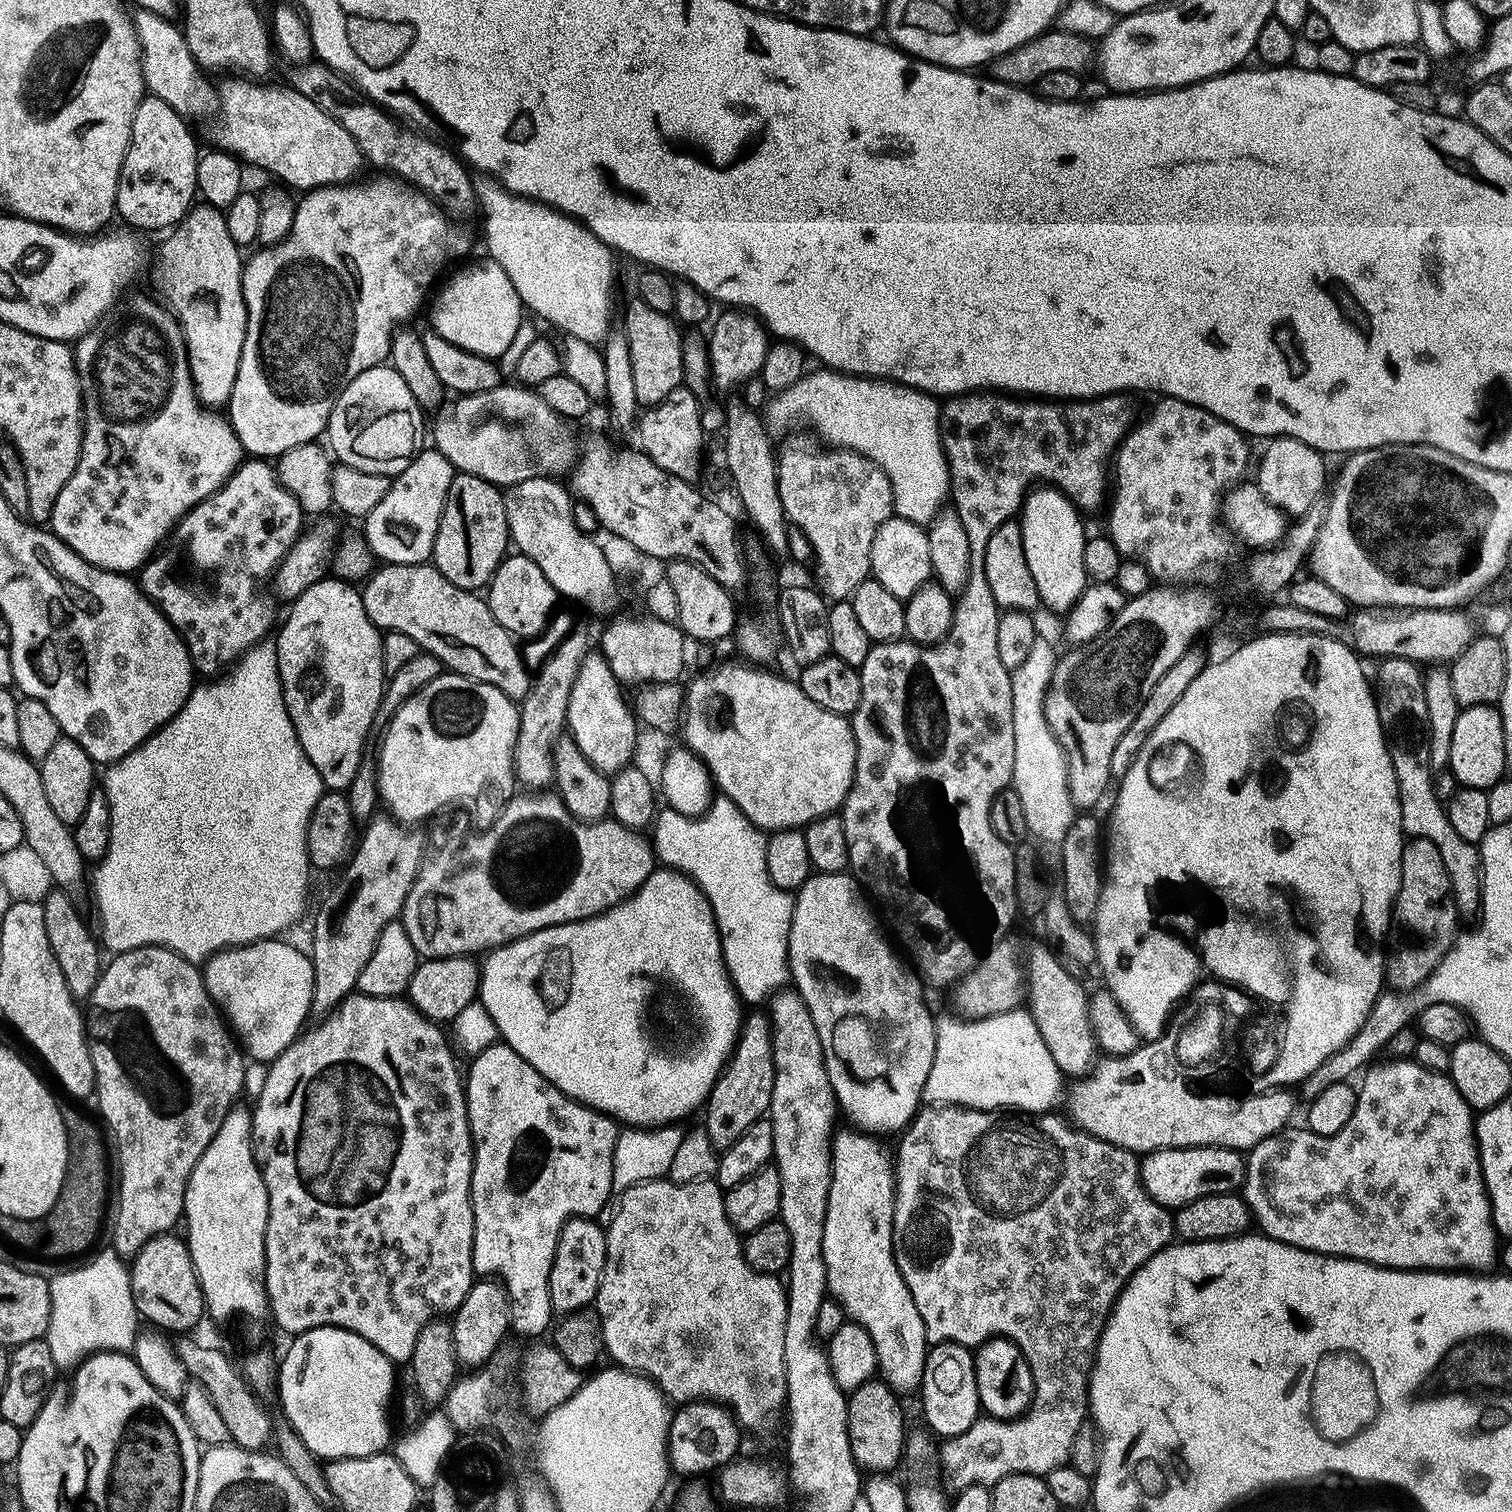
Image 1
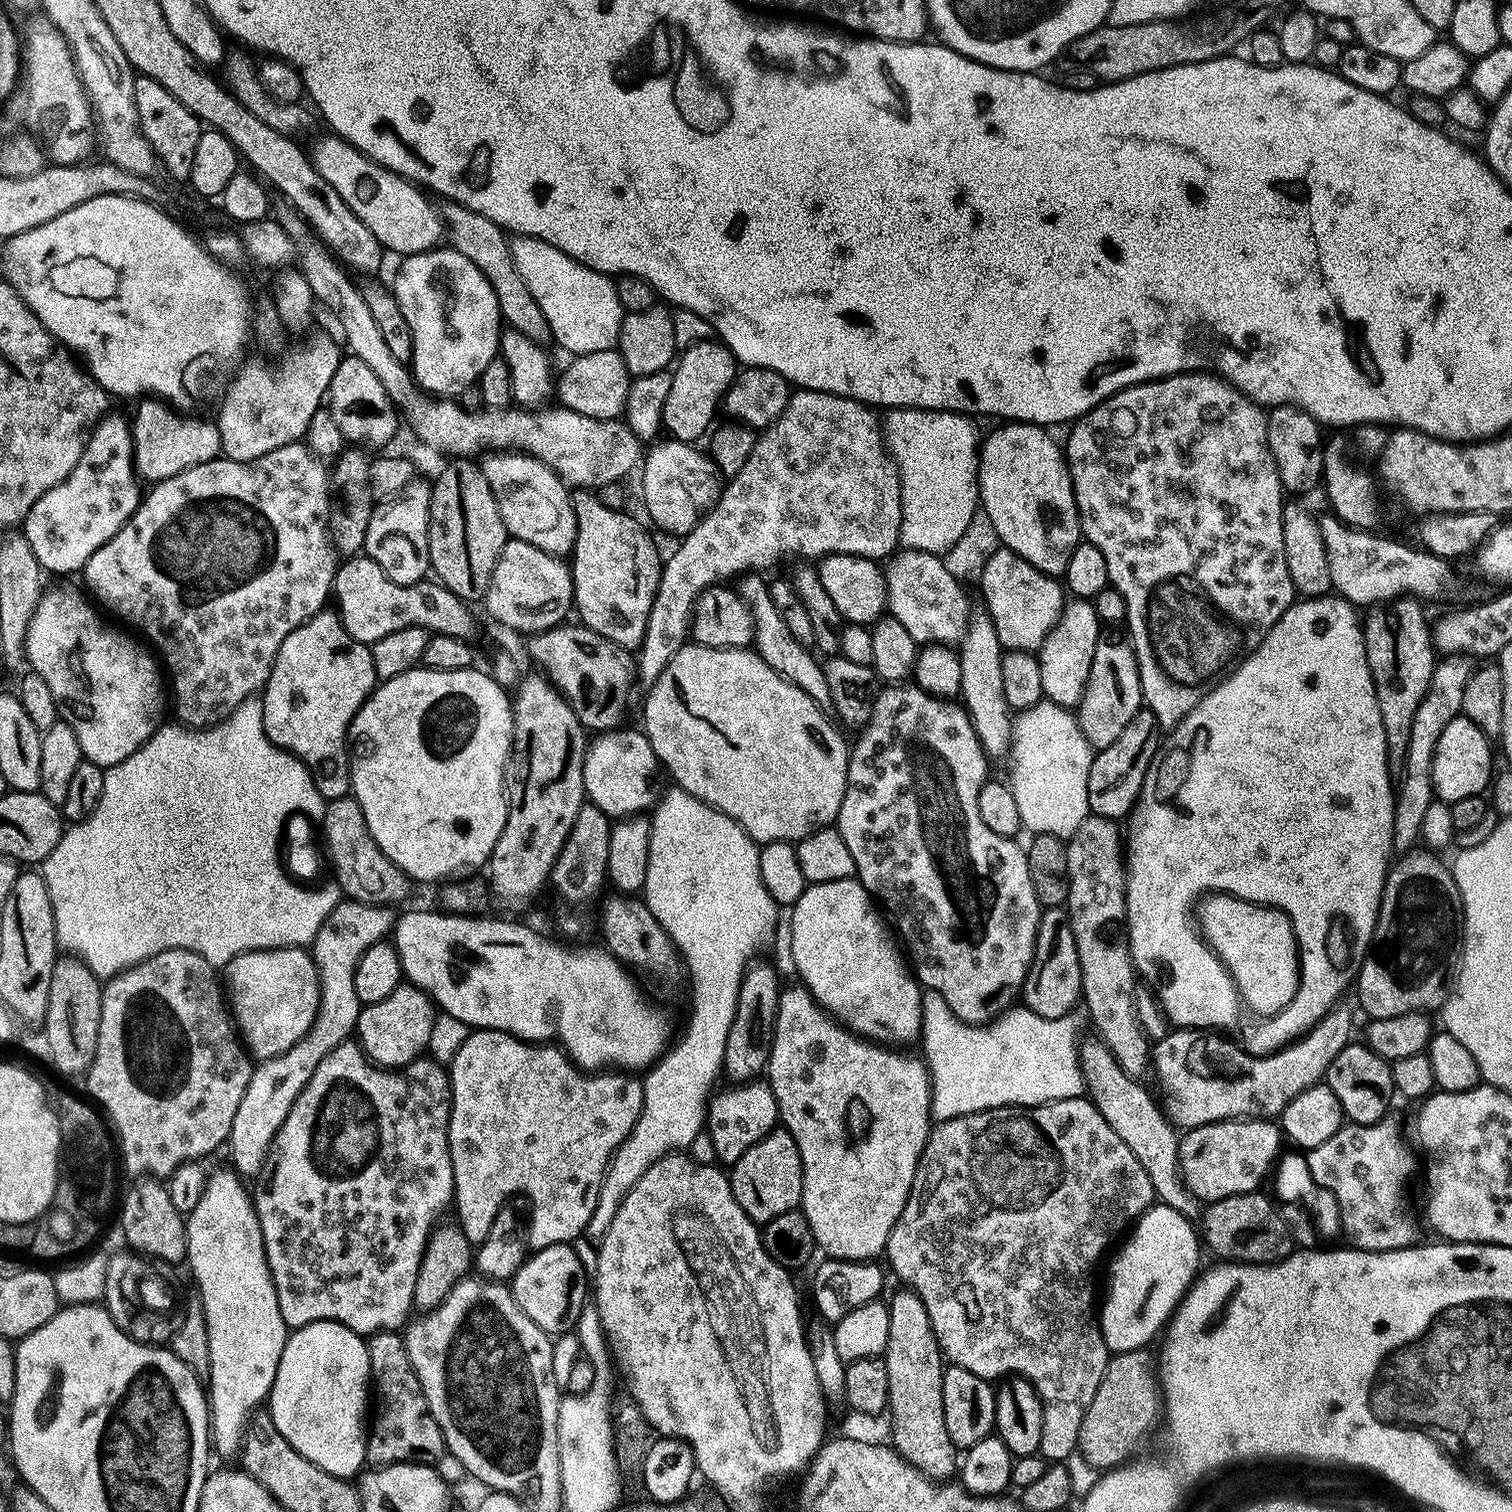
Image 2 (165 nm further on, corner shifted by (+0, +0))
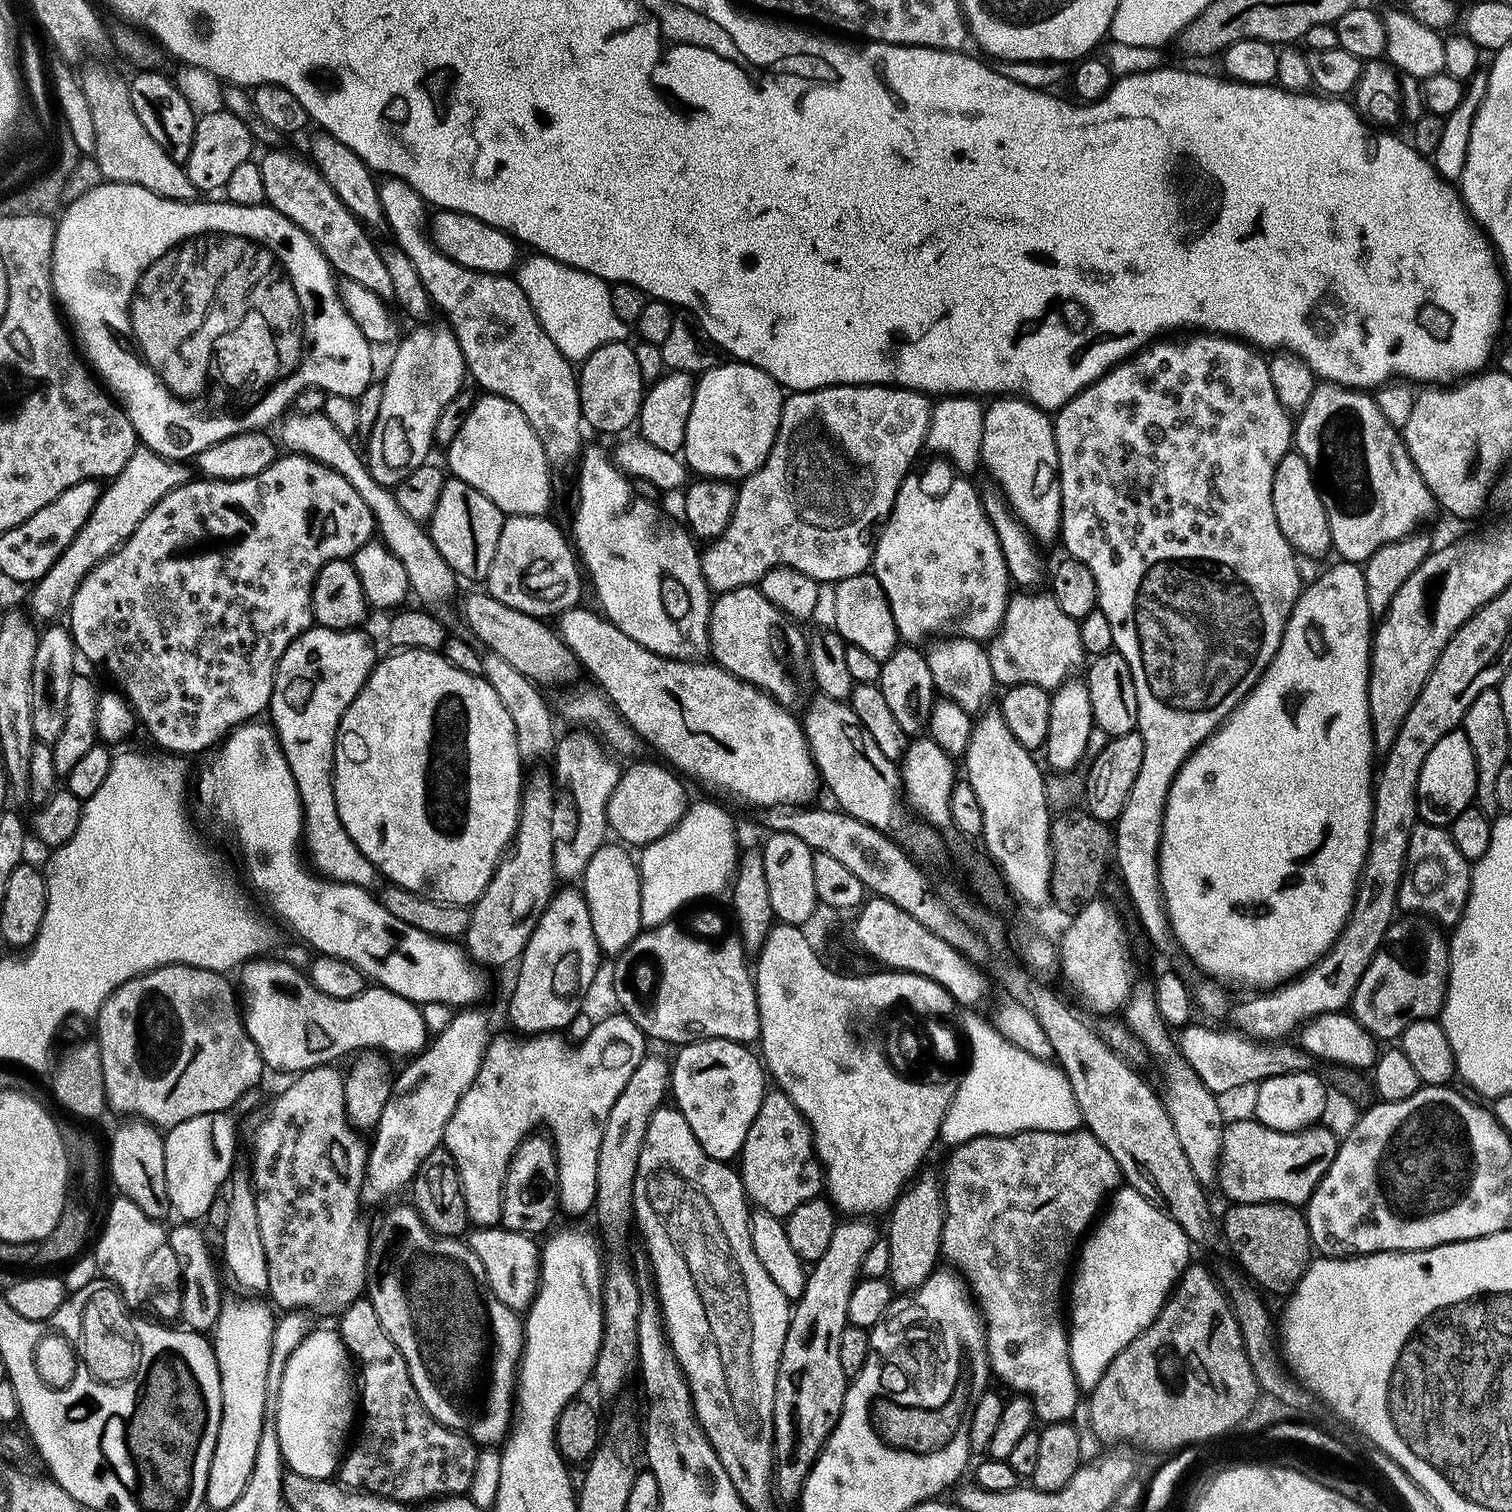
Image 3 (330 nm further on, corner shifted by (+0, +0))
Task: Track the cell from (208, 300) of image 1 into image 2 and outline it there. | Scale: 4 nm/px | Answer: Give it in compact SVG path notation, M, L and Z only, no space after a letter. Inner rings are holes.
M171 407L144 408L131 425L134 445L134 464L137 469L156 468L161 473L167 468L193 468L221 455L220 430L215 423L199 420L196 416L179 416Z

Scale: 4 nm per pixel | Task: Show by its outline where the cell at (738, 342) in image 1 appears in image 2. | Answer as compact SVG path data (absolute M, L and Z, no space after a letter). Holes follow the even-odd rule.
M715 339L704 340L683 349L674 364L673 385L670 386L669 392L664 394L662 424L666 430L668 427L667 435L673 440L699 441L699 436L713 427L712 419L716 416L716 407L721 407L737 375L736 357L727 346Z

